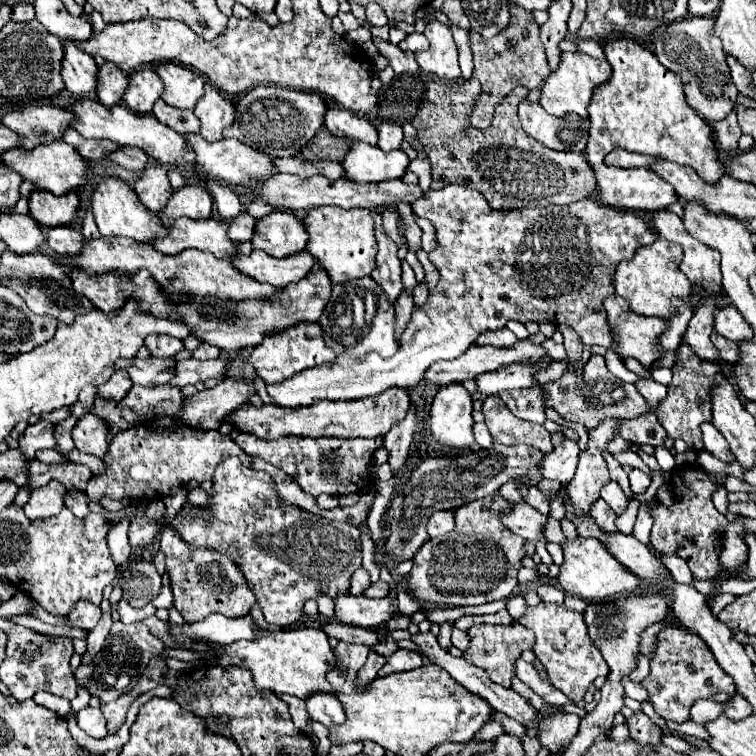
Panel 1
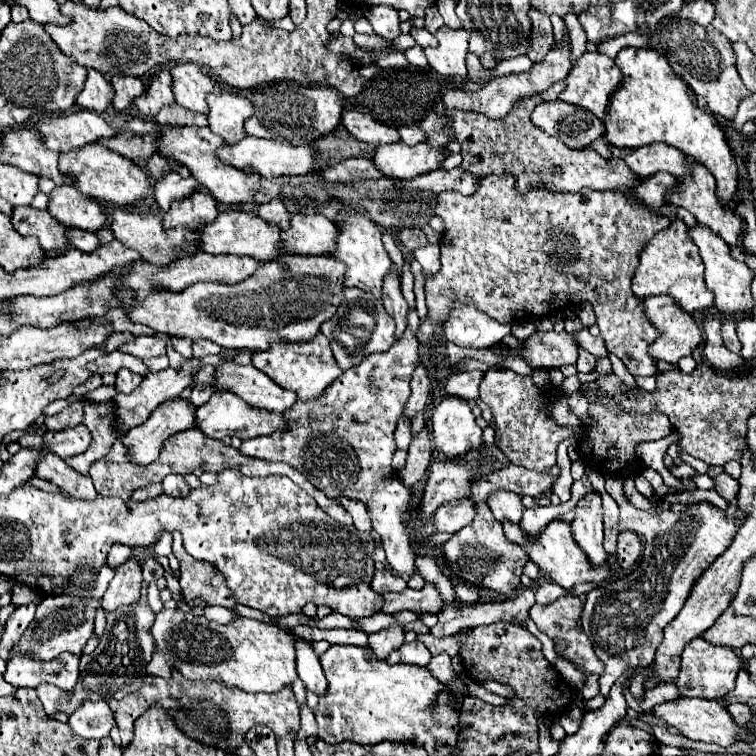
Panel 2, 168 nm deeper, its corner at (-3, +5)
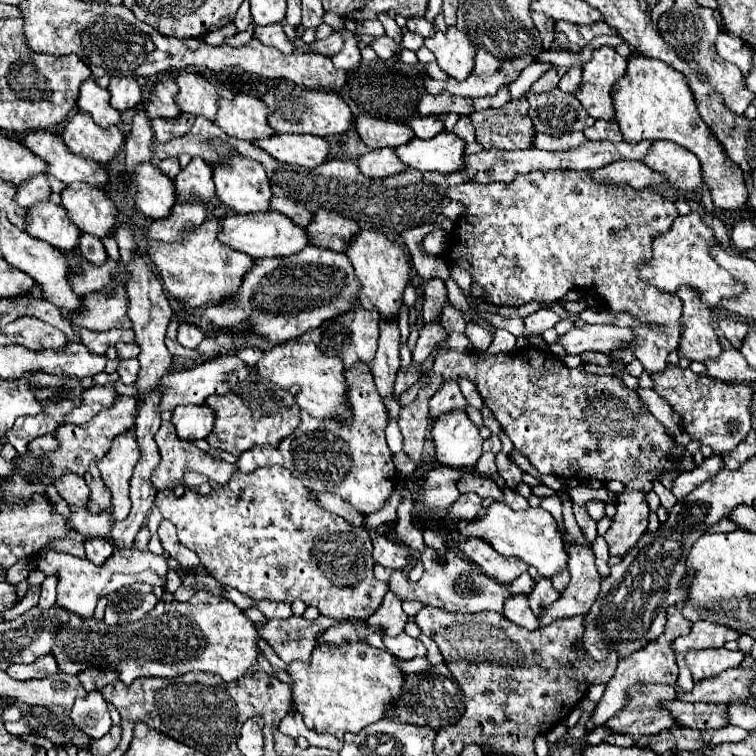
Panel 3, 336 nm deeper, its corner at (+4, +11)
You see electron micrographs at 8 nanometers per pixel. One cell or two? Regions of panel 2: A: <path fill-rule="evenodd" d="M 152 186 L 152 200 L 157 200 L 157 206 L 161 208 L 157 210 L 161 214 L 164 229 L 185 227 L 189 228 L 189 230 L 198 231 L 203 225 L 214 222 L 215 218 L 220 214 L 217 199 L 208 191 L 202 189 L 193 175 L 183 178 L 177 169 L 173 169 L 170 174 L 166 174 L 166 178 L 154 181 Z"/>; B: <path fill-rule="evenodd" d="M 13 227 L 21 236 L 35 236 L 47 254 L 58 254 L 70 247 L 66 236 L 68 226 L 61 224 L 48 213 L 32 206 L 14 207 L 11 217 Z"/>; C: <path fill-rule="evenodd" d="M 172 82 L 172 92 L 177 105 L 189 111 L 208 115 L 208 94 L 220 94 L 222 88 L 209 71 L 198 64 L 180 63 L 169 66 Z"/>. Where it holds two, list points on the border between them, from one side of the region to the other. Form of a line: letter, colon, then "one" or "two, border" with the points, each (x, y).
A: two, border (200, 188), (189, 196), (175, 200), (161, 214)
B: one
C: one

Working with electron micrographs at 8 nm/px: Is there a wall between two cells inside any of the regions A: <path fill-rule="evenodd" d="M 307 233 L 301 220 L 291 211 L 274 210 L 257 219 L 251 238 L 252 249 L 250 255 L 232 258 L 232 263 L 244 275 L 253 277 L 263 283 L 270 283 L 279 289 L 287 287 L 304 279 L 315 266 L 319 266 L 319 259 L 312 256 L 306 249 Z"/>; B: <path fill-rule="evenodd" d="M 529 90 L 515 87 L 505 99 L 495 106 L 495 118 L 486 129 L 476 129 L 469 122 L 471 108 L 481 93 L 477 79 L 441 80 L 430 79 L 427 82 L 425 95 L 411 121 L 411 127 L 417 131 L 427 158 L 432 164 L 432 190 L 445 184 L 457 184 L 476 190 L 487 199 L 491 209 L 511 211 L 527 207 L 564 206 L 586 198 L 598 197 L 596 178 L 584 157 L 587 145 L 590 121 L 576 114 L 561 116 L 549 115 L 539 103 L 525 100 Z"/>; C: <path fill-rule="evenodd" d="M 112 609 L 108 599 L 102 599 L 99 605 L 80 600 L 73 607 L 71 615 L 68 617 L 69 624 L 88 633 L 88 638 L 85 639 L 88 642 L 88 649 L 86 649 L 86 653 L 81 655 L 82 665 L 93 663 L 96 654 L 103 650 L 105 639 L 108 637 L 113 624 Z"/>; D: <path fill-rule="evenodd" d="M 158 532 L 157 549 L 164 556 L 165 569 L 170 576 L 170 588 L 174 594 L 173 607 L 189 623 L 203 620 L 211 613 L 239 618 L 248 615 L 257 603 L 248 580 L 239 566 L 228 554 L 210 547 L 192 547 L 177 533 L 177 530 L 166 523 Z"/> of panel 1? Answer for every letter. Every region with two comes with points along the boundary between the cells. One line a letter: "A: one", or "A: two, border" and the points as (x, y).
A: two, border (305, 249), (297, 250), (292, 254), (282, 257), (272, 256), (264, 250), (253, 250)
B: two, border (525, 100), (516, 106), (516, 114), (521, 128), (527, 134), (554, 150), (582, 153)
C: two, border (99, 603), (102, 614), (94, 626), (87, 632)
D: one

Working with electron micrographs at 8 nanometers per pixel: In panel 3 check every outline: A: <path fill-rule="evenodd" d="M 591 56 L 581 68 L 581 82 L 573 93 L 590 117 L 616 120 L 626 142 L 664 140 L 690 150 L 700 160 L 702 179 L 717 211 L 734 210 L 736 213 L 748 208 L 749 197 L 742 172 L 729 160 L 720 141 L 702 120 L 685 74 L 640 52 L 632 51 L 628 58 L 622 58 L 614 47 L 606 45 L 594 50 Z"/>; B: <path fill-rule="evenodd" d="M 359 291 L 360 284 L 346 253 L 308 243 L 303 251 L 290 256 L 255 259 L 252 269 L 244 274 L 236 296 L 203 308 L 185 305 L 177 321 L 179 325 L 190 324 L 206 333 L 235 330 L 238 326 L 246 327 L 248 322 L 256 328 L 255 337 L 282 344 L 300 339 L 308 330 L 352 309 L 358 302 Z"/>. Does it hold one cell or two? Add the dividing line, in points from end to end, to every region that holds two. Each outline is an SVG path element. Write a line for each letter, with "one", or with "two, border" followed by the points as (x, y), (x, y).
A: two, border (625, 59), (625, 72), (612, 87), (613, 119)
B: one

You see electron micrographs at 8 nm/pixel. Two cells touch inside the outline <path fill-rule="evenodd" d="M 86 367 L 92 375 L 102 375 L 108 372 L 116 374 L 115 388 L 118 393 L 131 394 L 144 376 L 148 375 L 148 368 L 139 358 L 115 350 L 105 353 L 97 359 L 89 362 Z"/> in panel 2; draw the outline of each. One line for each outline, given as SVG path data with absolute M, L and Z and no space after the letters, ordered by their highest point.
M115 350L115 352L105 353L97 359L89 362L86 367L92 375L102 375L108 372L116 374L121 368L127 368L140 376L148 375L148 368L139 358L134 358L128 354Z
M127 368L118 370L116 376L117 378L114 386L117 389L117 392L121 394L131 394L131 392L141 384L141 381L143 381L144 378L143 376L140 376L140 374L136 374L136 372Z

